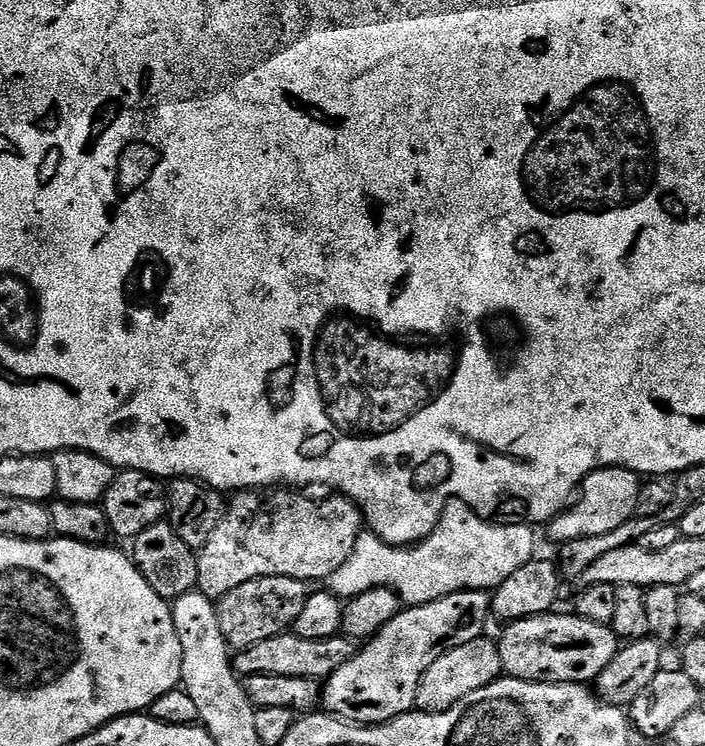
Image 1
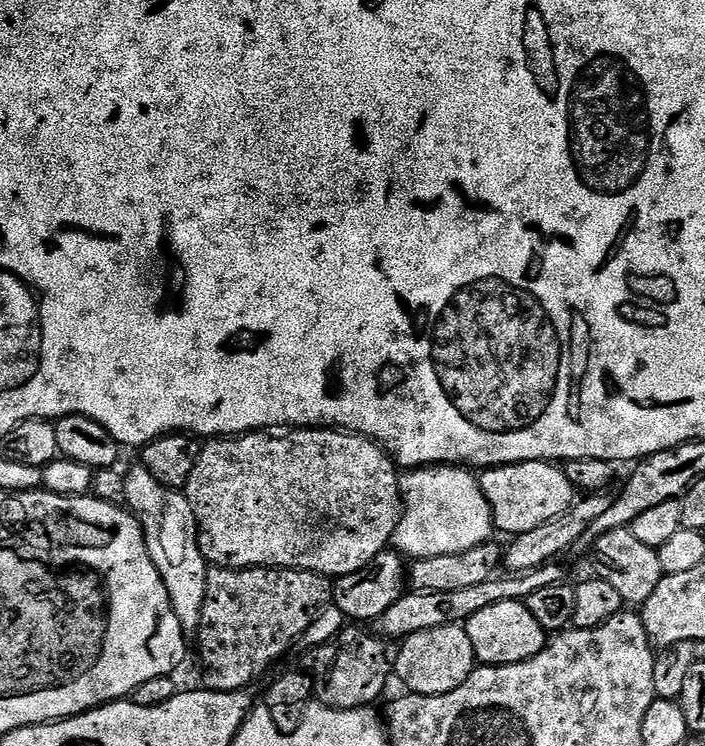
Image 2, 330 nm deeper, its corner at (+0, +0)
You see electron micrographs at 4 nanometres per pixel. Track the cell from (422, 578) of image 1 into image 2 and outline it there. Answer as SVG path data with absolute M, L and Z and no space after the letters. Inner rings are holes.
M429 466L405 471L400 476L402 511L400 521L392 535L391 547L405 558L421 560L438 558L442 554L462 554L474 546L493 539L492 511L480 489L479 479L464 466Z

